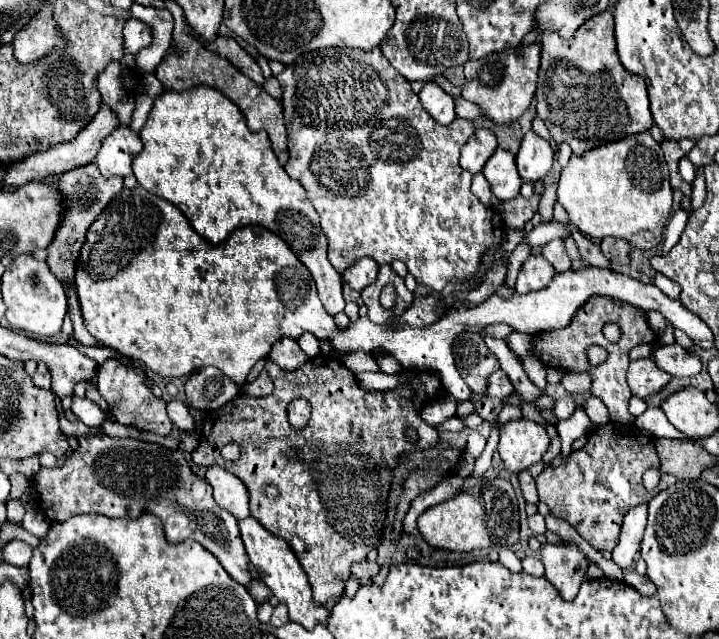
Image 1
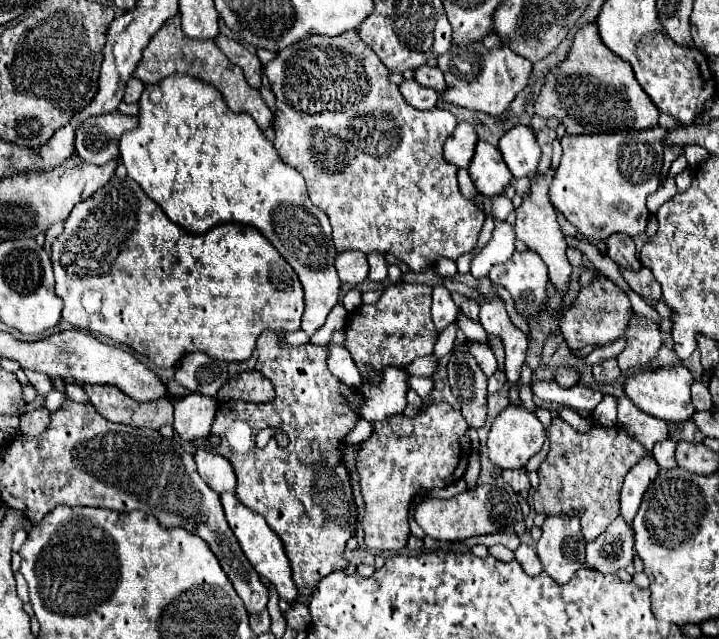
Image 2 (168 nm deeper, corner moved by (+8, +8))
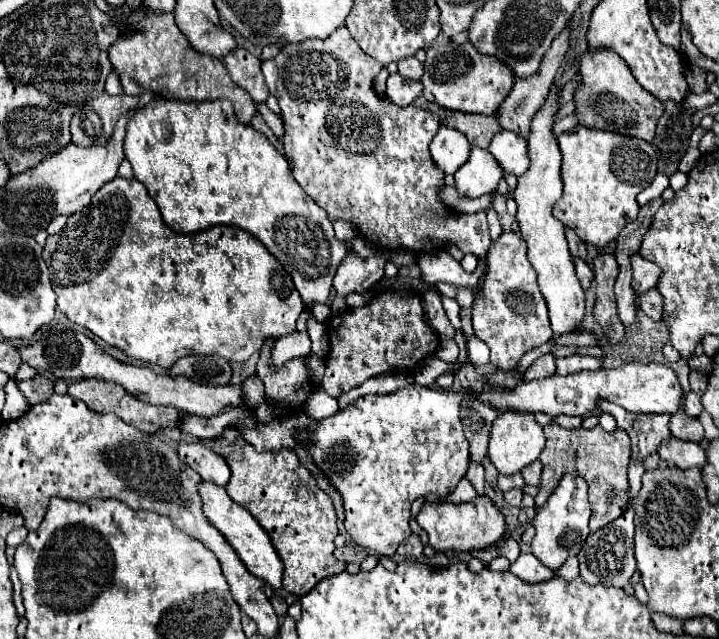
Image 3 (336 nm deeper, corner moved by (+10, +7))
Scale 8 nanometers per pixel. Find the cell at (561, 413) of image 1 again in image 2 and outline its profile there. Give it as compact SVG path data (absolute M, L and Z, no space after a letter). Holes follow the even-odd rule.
M559 368L557 374L555 374L555 382L561 386L561 388L571 388L575 386L579 380L577 372L575 370L565 370L565 368Z

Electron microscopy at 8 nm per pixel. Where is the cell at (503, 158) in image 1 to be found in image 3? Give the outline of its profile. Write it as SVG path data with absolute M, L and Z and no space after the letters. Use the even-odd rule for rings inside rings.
M473 147L469 159L457 169L453 177L457 193L475 199L493 193L503 177L503 171L499 169L497 161L491 157L487 149Z

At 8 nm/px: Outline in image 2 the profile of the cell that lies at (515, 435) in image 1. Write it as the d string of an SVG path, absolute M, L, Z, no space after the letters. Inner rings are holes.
M507 406L505 410L499 412L499 416L493 420L493 426L489 430L489 440L487 440L489 460L503 470L523 468L527 460L541 450L543 442L545 442L545 428L537 420L537 416L533 412L527 412L523 406Z

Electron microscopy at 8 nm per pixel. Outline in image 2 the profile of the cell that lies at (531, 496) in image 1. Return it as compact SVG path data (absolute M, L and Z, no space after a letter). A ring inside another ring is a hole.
M525 468L521 470L515 470L515 472L507 472L503 470L503 480L515 490L515 492L523 492L523 490L531 490L531 484L529 484L529 478L527 478L527 472Z

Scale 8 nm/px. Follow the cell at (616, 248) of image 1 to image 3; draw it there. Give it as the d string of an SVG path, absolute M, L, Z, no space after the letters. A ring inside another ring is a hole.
M637 253L637 255L633 255L633 259L631 259L631 269L633 269L631 287L633 287L635 295L647 293L649 289L657 287L657 281L661 279L661 269L659 269L655 263L645 261L645 259Z

